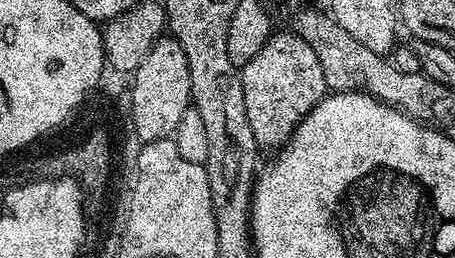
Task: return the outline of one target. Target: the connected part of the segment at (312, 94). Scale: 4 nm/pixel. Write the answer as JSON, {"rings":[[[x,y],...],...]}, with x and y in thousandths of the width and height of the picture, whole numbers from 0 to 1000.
{"rings":[[[600,128],[598,143],[527,271],[532,357],[541,403],[541,465],[558,512],[565,570],[613,574],[655,496],[655,481],[723,360],[708,248],[690,217],[690,186],[673,171],[657,132]]]}

